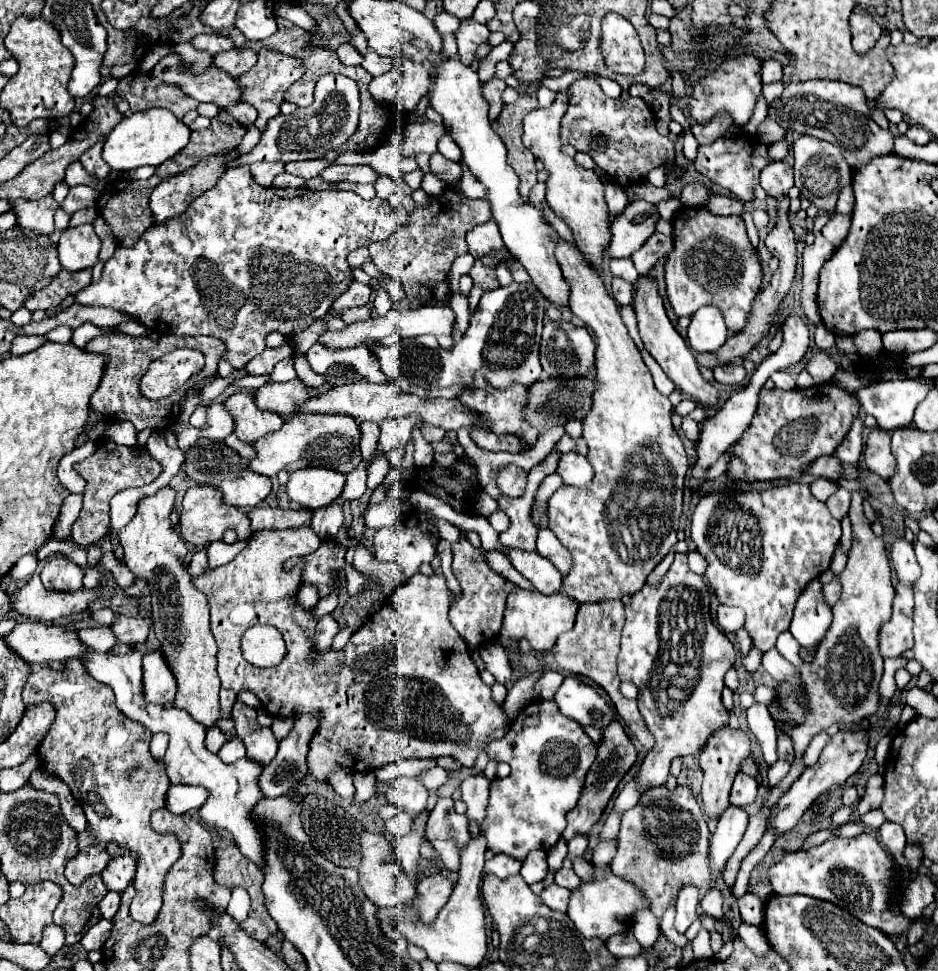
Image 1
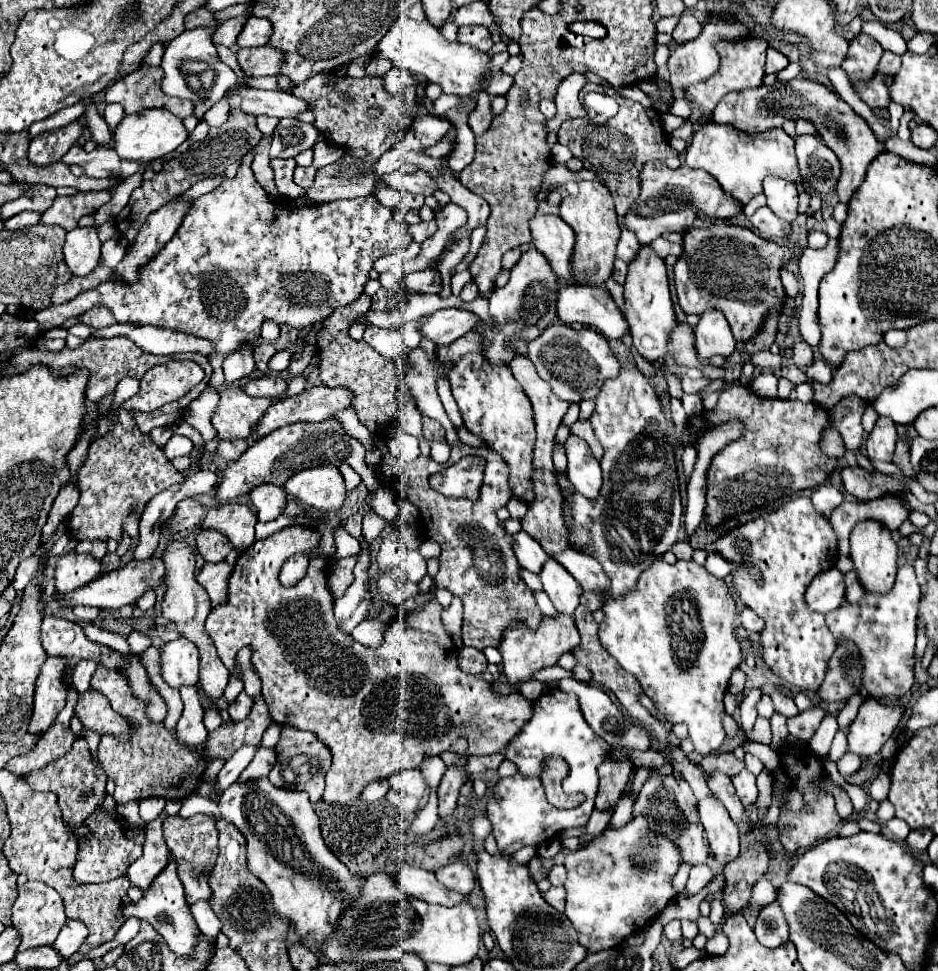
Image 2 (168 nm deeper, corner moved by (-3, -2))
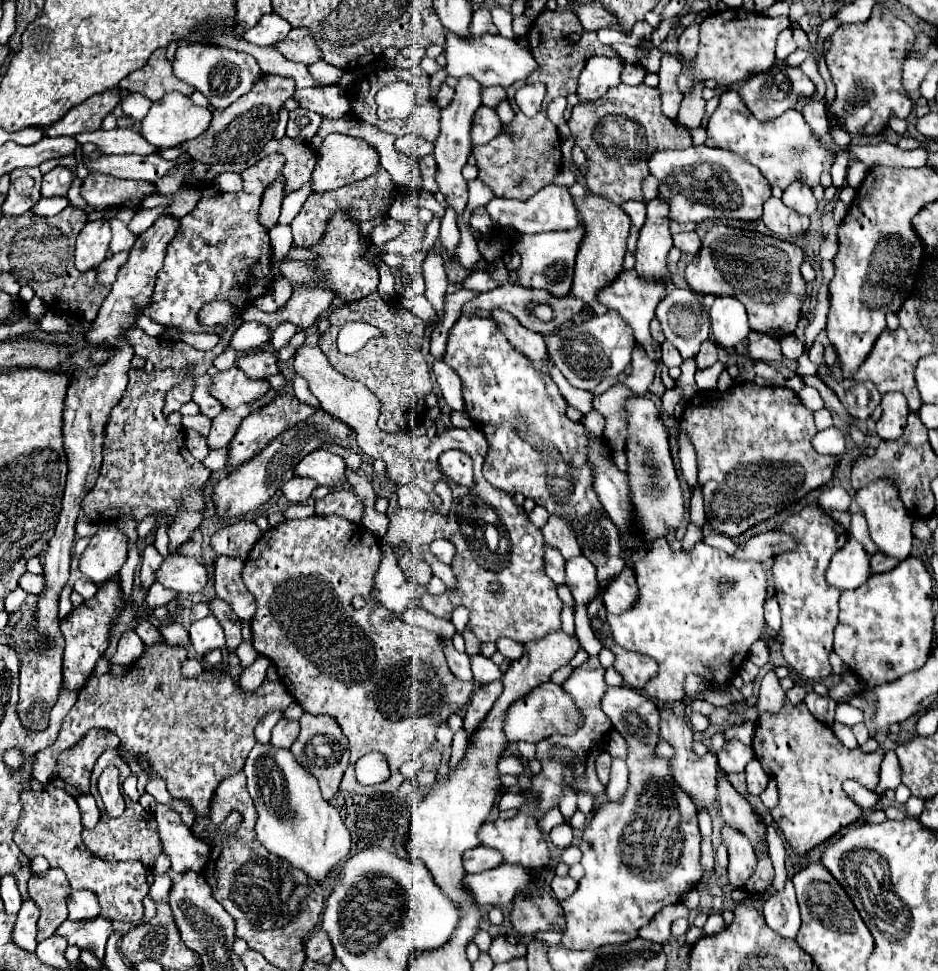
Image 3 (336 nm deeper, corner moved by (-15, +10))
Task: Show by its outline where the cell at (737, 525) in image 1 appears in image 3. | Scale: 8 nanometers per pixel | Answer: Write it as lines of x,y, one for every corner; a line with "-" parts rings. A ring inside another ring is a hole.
817,503
805,505
801,509
801,513
789,517
785,523
779,525
779,529
791,533
799,541
799,547
795,551
777,555
775,563
773,563
775,597
777,597
781,613
783,613
783,625
781,625
783,657
785,657
790,669
797,672
801,677
819,681
819,679
825,679
831,675
829,653
833,651
833,631
835,631
837,613
839,613
837,603
839,603
839,597
841,597
839,589
833,589
833,585
827,585
825,571
827,571
827,565
829,565
831,557
835,555
835,551
839,551
847,543
847,531
839,523
835,523
831,517
827,517
827,513

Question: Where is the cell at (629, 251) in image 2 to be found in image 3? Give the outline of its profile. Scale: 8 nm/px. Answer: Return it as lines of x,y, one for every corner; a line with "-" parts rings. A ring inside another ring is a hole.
625,201
623,205
621,205
621,209
629,215
629,219
631,219
631,223
637,227
637,229
641,229
643,227
643,223
645,223
645,203
641,201

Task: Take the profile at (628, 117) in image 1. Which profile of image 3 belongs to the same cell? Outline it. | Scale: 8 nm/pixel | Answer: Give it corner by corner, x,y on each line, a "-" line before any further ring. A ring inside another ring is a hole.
621,83
599,101
573,107
573,115
567,123
577,135
575,143
587,157
585,183
589,193
601,195
615,205
623,205
629,199
643,201
641,181
649,175
647,163
653,153
693,145
691,133
663,115
659,89
651,89
643,83
635,87

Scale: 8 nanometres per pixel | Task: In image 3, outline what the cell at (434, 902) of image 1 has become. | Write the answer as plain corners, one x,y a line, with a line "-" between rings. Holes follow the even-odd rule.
475,847
471,851
465,851
463,855
463,867
467,873
481,873
493,867
499,867
503,863
503,855
495,853
495,849
487,847

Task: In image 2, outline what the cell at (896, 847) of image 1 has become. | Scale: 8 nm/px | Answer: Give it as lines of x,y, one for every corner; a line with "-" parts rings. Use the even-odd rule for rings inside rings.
893,817
891,821
887,821
885,827
887,827
887,831
893,835
893,839
899,841
899,843
905,843
905,839
907,839
907,835
909,835
909,831
911,831
911,829
907,827
907,823
905,823
903,819
897,819
897,817

